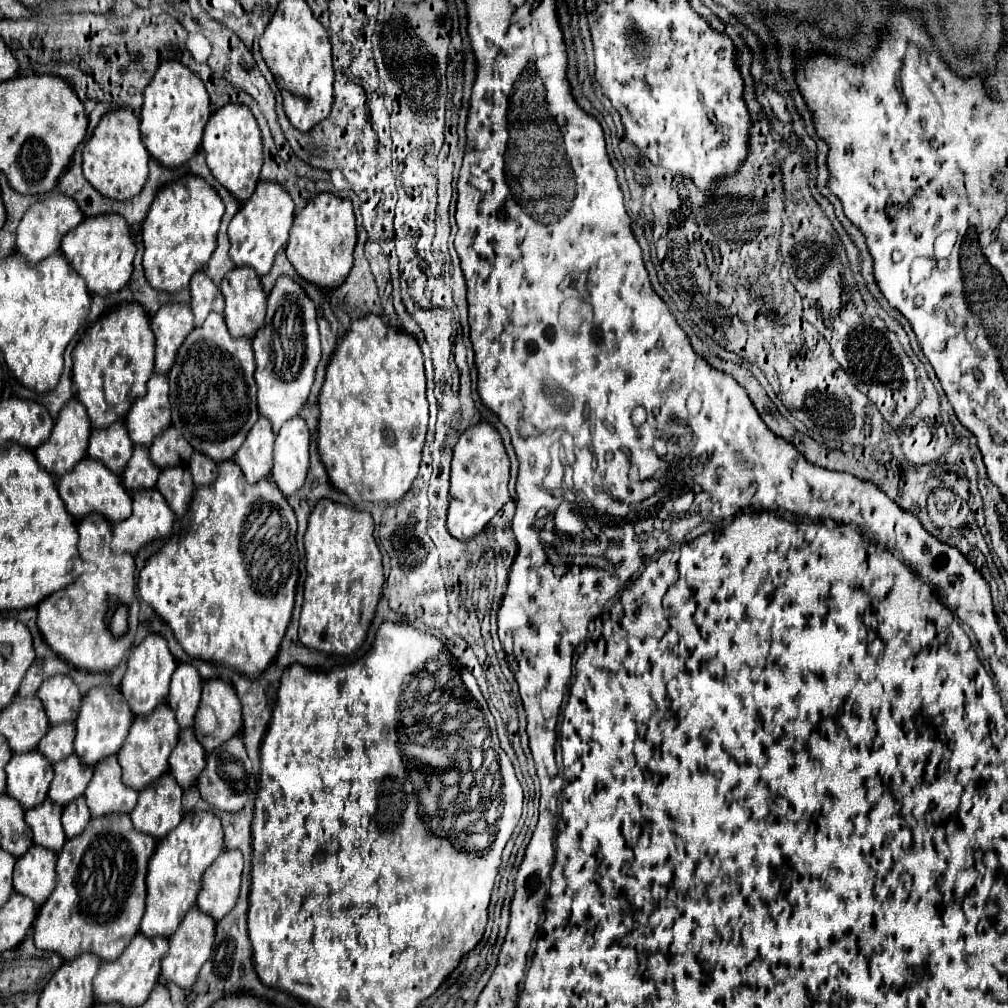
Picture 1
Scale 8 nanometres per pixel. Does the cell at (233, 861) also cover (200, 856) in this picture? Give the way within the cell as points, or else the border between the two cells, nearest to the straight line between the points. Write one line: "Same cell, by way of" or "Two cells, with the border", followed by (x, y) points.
Two cells, with the border (196, 907), (197, 898), (202, 888), (203, 874), (226, 850)

